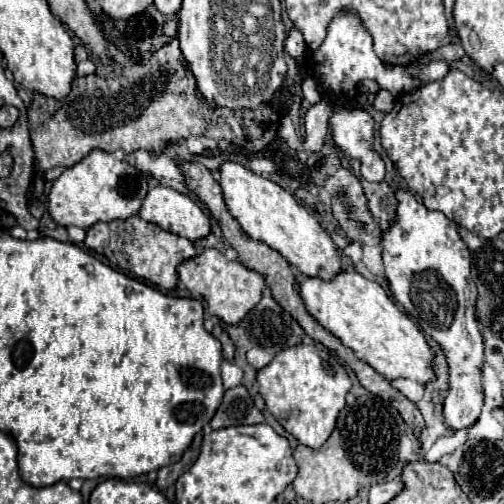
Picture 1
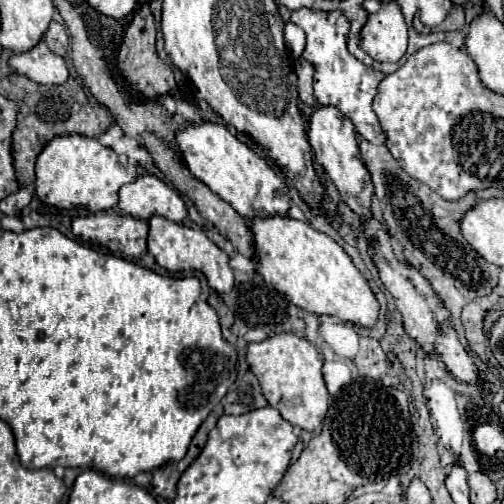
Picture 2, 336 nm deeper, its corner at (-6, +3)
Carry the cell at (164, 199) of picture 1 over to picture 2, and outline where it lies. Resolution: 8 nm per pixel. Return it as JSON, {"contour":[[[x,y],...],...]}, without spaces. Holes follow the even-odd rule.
{"contour":[[[155,174],[139,176],[135,182],[125,184],[119,190],[117,208],[121,214],[129,214],[141,220],[151,216],[163,216],[173,222],[181,222],[187,216],[187,206],[181,194],[159,180]]]}

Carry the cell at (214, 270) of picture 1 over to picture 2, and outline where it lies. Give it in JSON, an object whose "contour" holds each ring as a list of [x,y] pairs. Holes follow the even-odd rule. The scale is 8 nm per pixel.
{"contour":[[[153,216],[147,220],[149,234],[147,234],[147,250],[155,256],[157,264],[161,268],[167,268],[169,272],[203,272],[209,286],[217,292],[229,292],[233,288],[233,270],[227,264],[227,254],[213,244],[203,230],[193,230],[185,224],[171,222],[163,216]]]}

